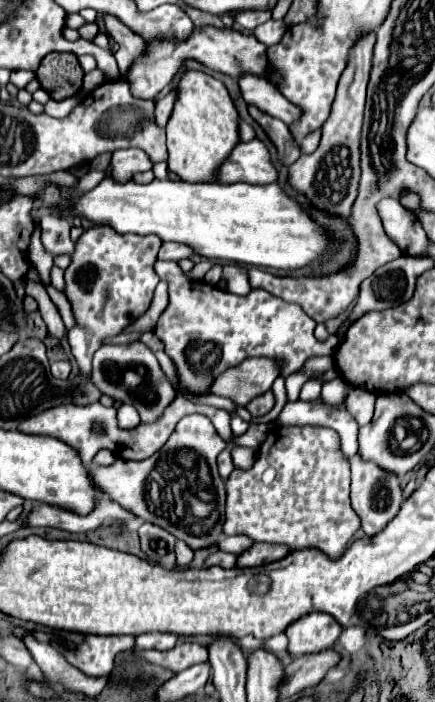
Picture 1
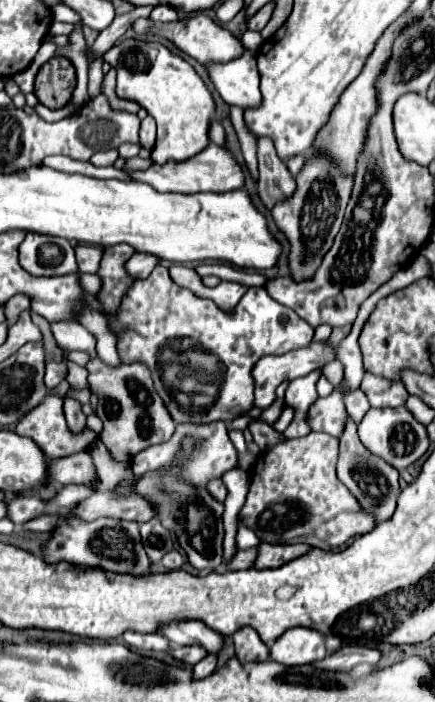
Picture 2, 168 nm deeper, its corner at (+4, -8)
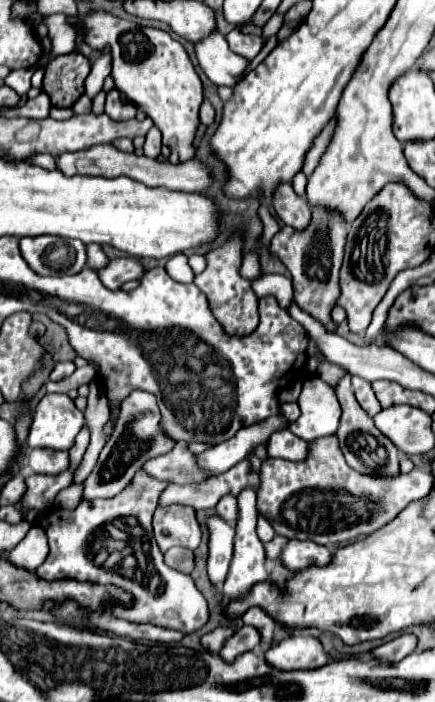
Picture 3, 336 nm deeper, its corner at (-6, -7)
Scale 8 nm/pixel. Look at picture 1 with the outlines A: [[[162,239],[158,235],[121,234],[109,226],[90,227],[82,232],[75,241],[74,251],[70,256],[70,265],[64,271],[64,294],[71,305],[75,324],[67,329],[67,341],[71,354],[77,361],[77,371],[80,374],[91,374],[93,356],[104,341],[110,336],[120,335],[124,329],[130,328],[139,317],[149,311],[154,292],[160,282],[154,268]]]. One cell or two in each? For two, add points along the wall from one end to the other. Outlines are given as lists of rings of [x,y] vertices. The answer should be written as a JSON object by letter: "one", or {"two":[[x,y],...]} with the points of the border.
{"A":"one"}

